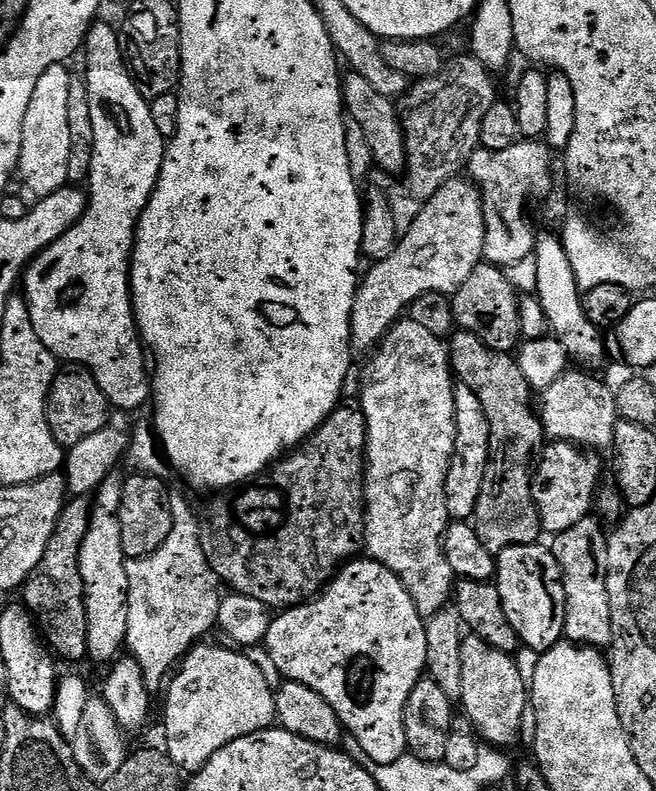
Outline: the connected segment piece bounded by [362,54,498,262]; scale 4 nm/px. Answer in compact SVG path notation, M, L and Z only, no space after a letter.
M465 54L457 60L449 59L444 65L444 69L436 76L427 76L425 80L415 81L409 87L408 91L398 100L398 111L400 114L400 123L404 126L404 141L406 142L406 154L408 155L408 164L404 167L402 175L397 178L395 175L387 172L377 171L375 174L367 177L368 192L366 188L366 207L364 210L364 246L362 249L365 257L369 256L369 261L375 262L390 258L390 254L394 254L394 250L398 246L398 242L402 242L402 238L406 238L406 230L410 230L410 226L414 222L414 218L418 218L418 214L422 214L422 206L426 206L426 202L430 202L430 198L434 198L434 194L438 194L438 190L447 180L457 179L465 171L469 158L471 158L476 149L480 147L480 131L482 130L482 118L486 118L486 110L490 110L490 106L495 104L498 99L496 93L496 84L493 73L482 62L478 62L471 55Z

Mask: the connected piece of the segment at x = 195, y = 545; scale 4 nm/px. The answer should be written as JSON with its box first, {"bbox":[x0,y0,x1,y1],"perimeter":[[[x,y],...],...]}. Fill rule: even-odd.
{"bbox":[127,504,222,693],"perimeter":[[[184,504],[175,513],[170,538],[154,550],[154,554],[143,556],[140,560],[128,560],[128,638],[127,651],[142,666],[144,682],[149,693],[156,691],[169,679],[170,673],[179,665],[181,659],[192,651],[197,642],[203,641],[211,628],[217,627],[216,619],[222,599],[222,582],[214,574],[200,541],[200,520],[192,513],[192,508]]]}

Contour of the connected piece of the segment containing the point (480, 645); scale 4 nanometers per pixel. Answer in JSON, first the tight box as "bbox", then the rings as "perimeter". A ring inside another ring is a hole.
{"bbox":[459,634,530,746],"perimeter":[[[471,634],[463,637],[461,658],[462,694],[459,703],[473,724],[475,735],[488,746],[514,743],[524,720],[524,711],[527,713],[530,708],[530,688],[525,673],[524,676],[520,673],[509,653],[494,650],[490,642],[482,642],[482,638]]]}

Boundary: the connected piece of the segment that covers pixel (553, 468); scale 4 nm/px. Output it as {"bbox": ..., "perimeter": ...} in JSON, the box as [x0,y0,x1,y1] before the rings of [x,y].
{"bbox":[532,440,600,534],"perimeter":[[[567,440],[548,442],[532,472],[532,497],[545,533],[559,534],[589,519],[598,496],[600,460],[595,451],[585,450]]]}

